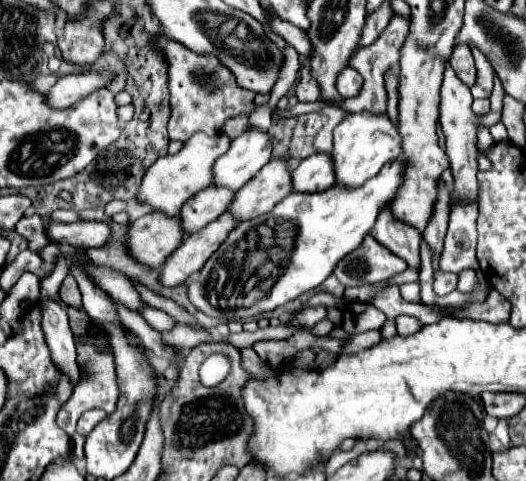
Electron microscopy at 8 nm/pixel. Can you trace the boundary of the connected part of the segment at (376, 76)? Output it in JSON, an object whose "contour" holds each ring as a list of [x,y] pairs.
{"contour":[[[394,16],[390,20],[390,24],[386,26],[386,30],[378,36],[378,40],[366,48],[360,48],[358,52],[352,54],[350,58],[350,66],[356,68],[362,78],[364,78],[364,84],[362,84],[362,92],[356,96],[356,98],[346,98],[342,100],[342,110],[348,110],[348,112],[372,112],[372,114],[384,114],[386,112],[386,88],[384,88],[384,72],[394,66],[400,58],[400,48],[408,36],[408,26],[410,26],[410,20],[406,16]]]}

